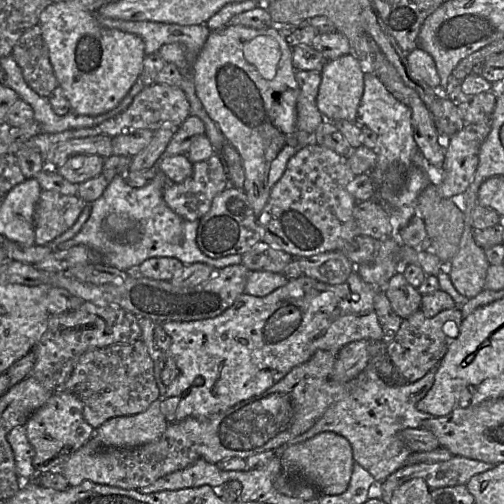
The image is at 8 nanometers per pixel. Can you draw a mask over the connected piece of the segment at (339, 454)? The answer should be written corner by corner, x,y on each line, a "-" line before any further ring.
322,432
288,447
280,457
282,472
313,486
320,495
343,493
350,482
354,459
350,442
334,432

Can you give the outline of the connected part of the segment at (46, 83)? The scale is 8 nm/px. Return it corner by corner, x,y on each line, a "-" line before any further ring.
39,25
28,29
19,38
12,56
21,69
25,82
38,95
49,97
58,87

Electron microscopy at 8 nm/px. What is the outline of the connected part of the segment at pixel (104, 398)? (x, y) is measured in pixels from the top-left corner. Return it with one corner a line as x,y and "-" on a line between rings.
142,340
85,352
62,388
81,400
84,418
94,429
113,417
139,414
161,396
153,360

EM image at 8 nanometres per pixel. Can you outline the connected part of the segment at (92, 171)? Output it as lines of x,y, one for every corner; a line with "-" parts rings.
77,154
69,157
57,168
57,172
68,181
80,184
100,175
104,170
105,159
100,155

